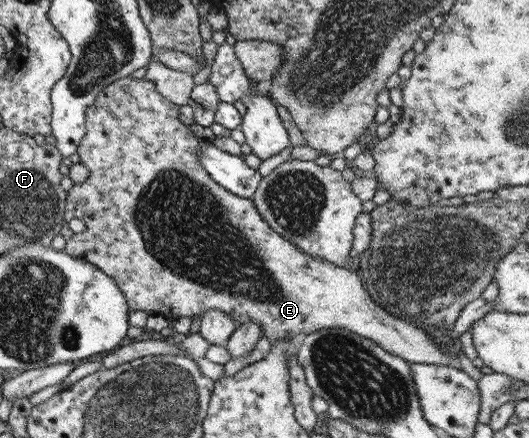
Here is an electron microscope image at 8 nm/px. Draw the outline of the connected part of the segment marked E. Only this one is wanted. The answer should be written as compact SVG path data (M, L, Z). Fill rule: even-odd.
M131 75L117 80L109 84L104 91L101 91L97 95L95 102L87 107L85 116L86 134L76 152L81 157L80 162L89 169L90 174L83 183L74 184L67 191L64 223L60 232L65 238L64 249L69 255L83 257L83 259L91 261L91 264L95 265L95 267L107 273L111 278L114 278L115 283L126 298L131 312L147 311L150 314L157 313L167 318L177 319L181 316L201 318L205 314L205 311L217 309L229 315L229 317L233 317L238 324L247 323L247 321L259 323L261 329L263 329L263 336L266 336L270 342L277 341L277 339L292 339L297 334L311 334L315 331L323 330L323 328L342 328L375 341L383 349L387 349L389 353L403 357L403 359L410 363L449 365L453 367L452 354L448 354L444 349L438 347L439 344L433 341L433 337L423 330L423 327L405 322L405 320L393 316L387 310L383 310L371 298L371 295L367 293L367 290L355 272L335 265L331 261L323 261L321 257L311 257L311 255L303 253L303 249L299 249L295 243L285 239L283 235L271 228L271 225L267 221L263 220L252 198L237 196L215 182L211 178L211 175L207 173L205 167L201 166L201 161L199 161L200 156L198 156L198 153L204 141L195 137L195 134L191 133L189 127L181 123L179 119L179 107L170 100L167 100L167 97L161 96L157 92L153 82L143 79L135 80ZM73 218L79 218L79 220L85 223L85 231L75 233L69 229L68 222L69 220L73 220Z

